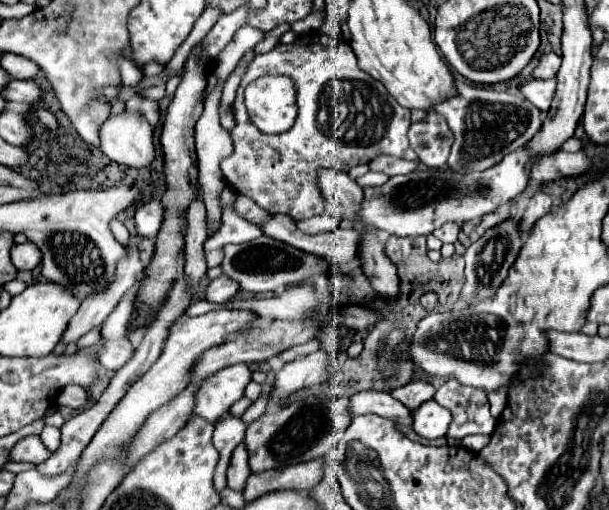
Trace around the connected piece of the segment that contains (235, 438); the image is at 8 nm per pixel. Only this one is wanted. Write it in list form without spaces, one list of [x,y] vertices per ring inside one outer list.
[[[225,418],[215,424],[213,446],[221,454],[217,470],[215,470],[215,490],[219,490],[219,492],[225,488],[225,472],[227,472],[227,466],[229,466],[235,446],[243,442],[245,428],[247,426],[239,418]]]

